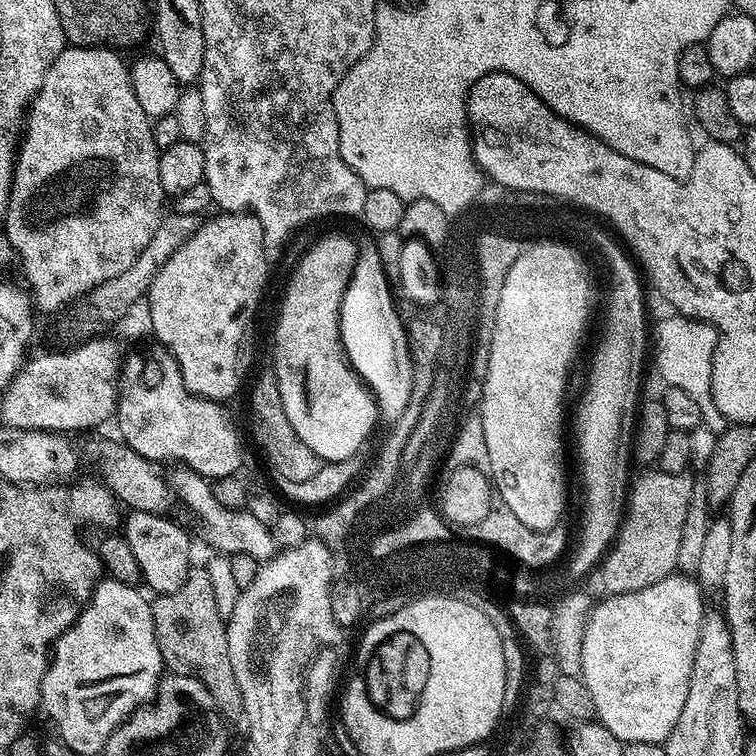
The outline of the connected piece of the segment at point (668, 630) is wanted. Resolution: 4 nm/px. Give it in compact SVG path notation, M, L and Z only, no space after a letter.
M673 574L662 578L662 582L654 582L654 586L646 586L640 595L620 597L620 600L612 600L605 604L596 612L596 617L592 621L591 632L588 632L587 644L585 645L585 657L578 660L579 671L582 673L584 684L590 690L590 698L594 698L596 707L596 720L610 730L624 744L637 744L646 742L647 744L663 745L668 736L674 730L678 722L678 714L682 714L682 706L686 706L686 694L690 686L690 670L694 666L694 654L698 650L698 638L704 625L706 609L704 609L704 596L699 583L691 575Z

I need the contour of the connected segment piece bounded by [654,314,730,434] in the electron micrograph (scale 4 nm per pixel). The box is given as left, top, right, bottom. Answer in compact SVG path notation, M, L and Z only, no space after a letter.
M671 314L654 332L654 352L656 348L656 368L668 388L686 390L686 394L698 402L703 416L703 427L713 434L719 434L730 427L730 421L721 414L712 400L712 363L718 333L711 324L703 320L692 320L689 316Z

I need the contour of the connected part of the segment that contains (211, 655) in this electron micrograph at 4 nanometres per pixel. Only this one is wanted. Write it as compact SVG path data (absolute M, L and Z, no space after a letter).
M193 566L188 570L186 582L165 596L157 595L151 601L152 617L156 627L158 650L164 659L165 669L175 670L186 676L197 676L210 690L216 711L225 721L240 720L244 714L242 690L238 690L238 678L234 678L234 666L230 666L228 625L218 614L214 600L213 583L204 566Z

